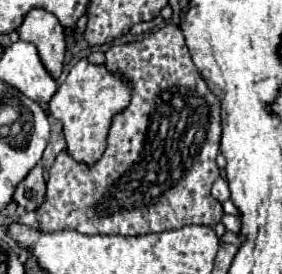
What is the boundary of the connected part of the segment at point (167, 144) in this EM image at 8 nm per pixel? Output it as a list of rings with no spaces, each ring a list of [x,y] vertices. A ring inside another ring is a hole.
[[[167,24],[141,42],[135,40],[111,46],[105,52],[105,58],[105,66],[111,72],[125,74],[133,80],[131,106],[113,118],[105,156],[93,168],[77,164],[65,150],[55,158],[47,178],[45,202],[37,210],[39,228],[49,232],[77,230],[81,234],[149,234],[191,224],[215,226],[223,216],[223,208],[209,190],[219,178],[215,156],[221,138],[221,104],[197,72],[181,28]]]

